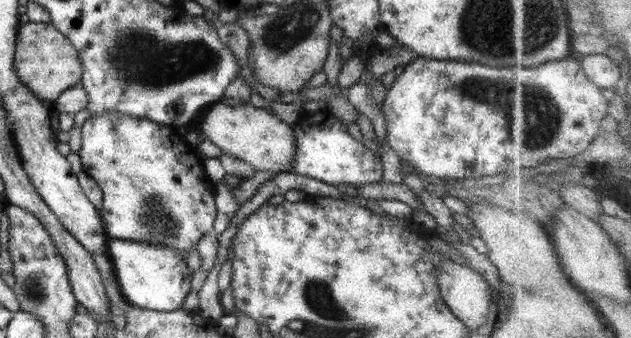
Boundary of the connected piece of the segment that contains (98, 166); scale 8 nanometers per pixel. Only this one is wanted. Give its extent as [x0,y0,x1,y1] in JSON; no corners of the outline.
[79,113,216,254]

